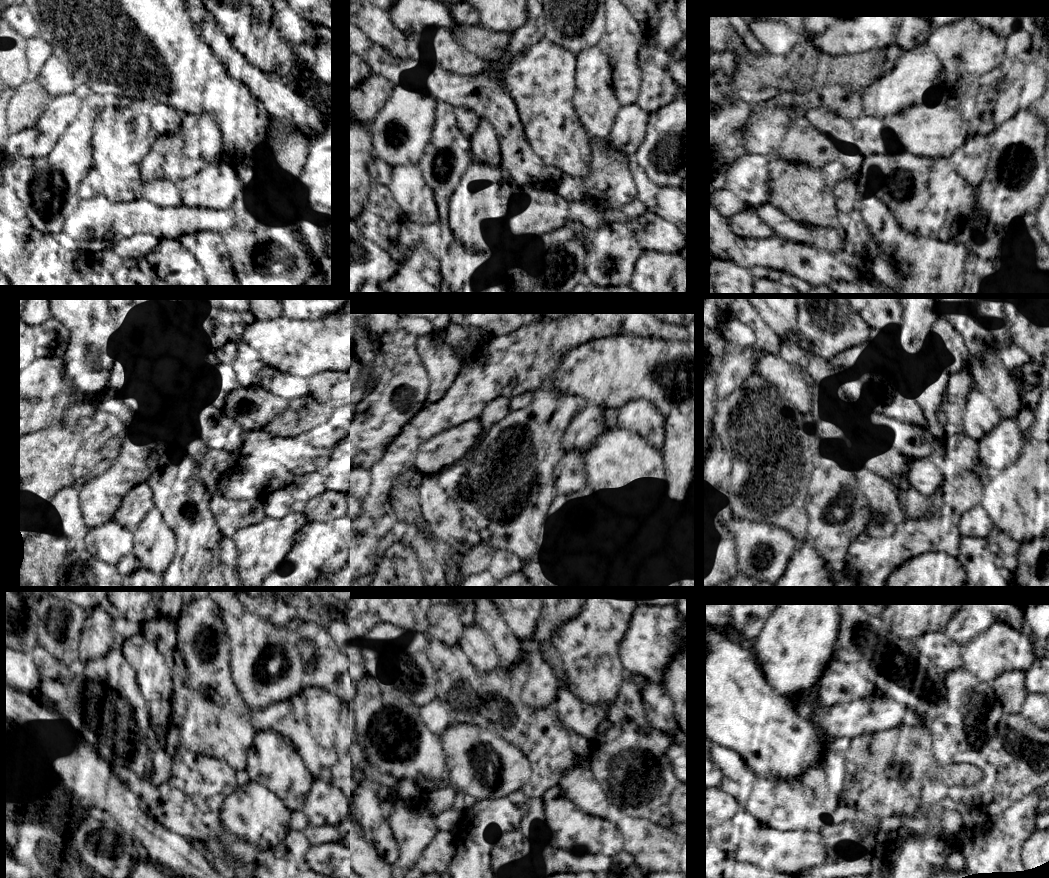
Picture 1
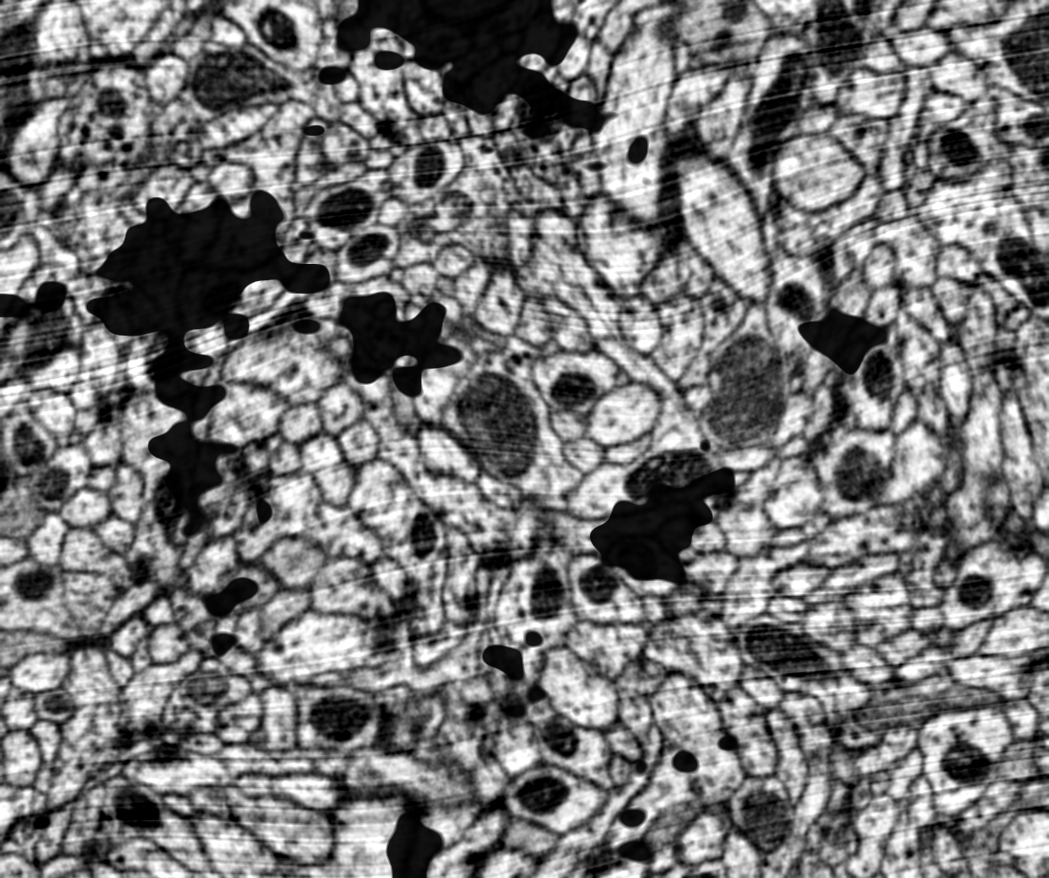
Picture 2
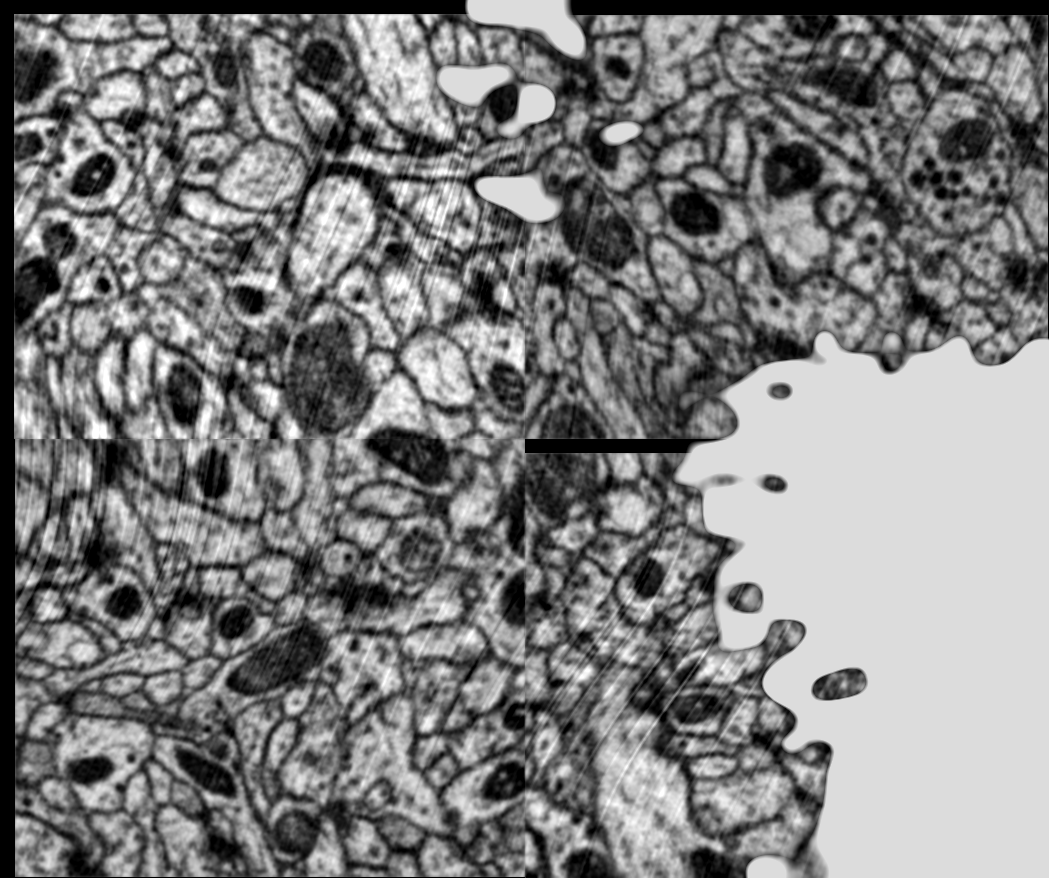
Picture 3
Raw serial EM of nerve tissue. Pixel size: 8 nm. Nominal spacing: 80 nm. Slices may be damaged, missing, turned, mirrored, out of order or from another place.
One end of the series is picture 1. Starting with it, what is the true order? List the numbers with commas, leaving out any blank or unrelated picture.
1, 2, 3

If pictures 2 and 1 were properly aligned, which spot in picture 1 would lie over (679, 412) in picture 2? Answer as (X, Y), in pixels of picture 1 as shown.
(685, 468)

